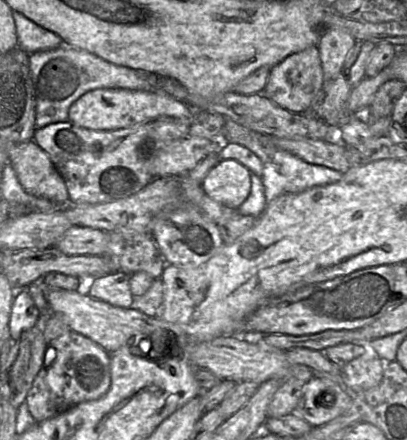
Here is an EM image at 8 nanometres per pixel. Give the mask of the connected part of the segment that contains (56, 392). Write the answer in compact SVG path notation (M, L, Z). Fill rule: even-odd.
M71 329L53 340L25 399L34 420L45 421L81 402L96 400L105 395L111 383L110 360L110 354L96 342Z

